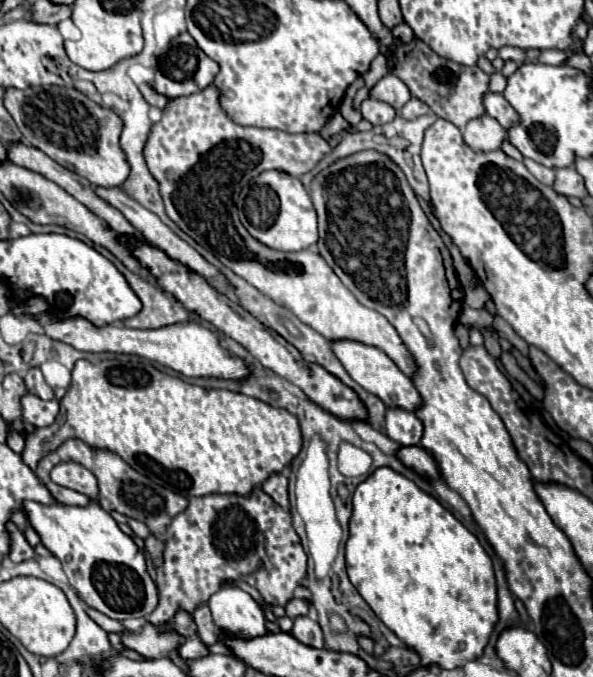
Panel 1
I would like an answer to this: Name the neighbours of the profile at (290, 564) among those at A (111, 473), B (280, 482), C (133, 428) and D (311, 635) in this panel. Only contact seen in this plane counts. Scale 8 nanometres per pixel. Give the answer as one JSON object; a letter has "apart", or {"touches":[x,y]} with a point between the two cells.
{"A":{"touches":[175,516]},"B":{"touches":[273,499]},"C":{"touches":[225,493]},"D":"apart"}

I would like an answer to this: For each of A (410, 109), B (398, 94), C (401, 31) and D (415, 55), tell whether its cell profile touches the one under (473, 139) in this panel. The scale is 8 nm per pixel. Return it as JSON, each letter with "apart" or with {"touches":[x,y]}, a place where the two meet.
{"A":"apart","B":"apart","C":"apart","D":{"touches":[471,119]}}

